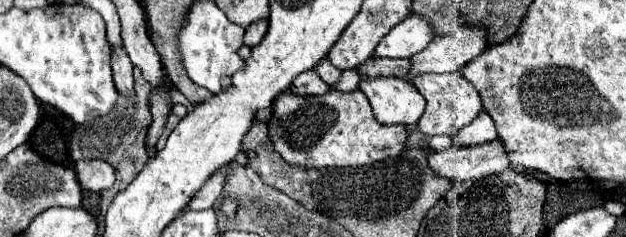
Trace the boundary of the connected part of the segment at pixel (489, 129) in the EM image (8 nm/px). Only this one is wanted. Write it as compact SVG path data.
M481 110L481 114L455 136L457 146L469 146L469 144L473 146L473 144L483 144L491 140L497 140L497 132L491 116L485 110Z

